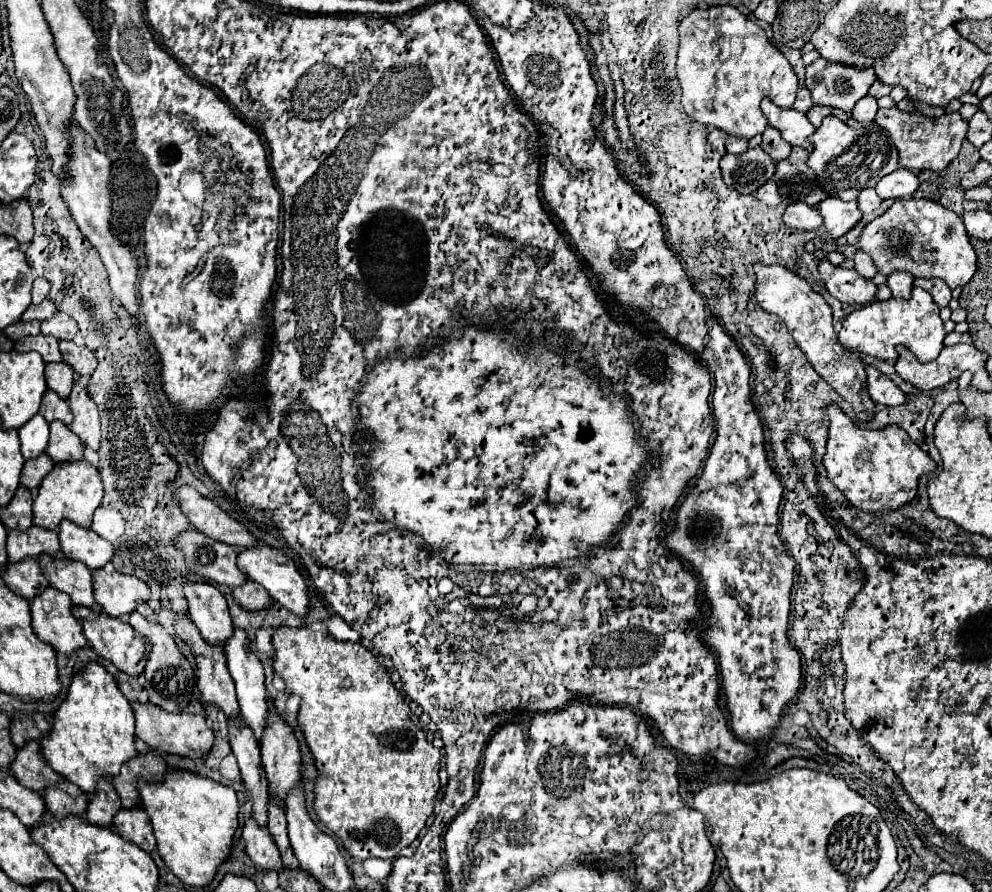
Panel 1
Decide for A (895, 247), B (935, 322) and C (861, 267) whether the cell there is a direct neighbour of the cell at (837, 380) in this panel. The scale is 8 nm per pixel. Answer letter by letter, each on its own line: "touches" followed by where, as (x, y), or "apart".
A: apart
B: touches (842, 343)
C: apart

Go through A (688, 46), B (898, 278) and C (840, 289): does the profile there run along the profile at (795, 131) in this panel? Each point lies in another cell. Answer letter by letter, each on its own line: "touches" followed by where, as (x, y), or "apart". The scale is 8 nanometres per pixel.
A: touches (774, 103)
B: apart
C: apart

